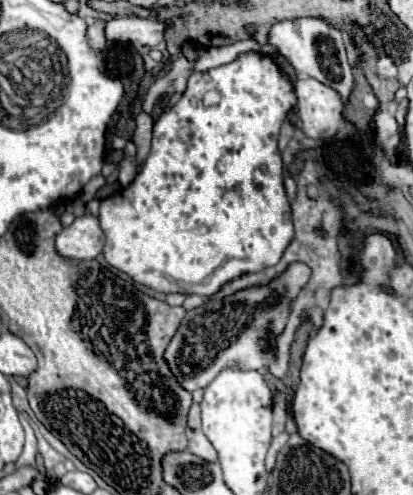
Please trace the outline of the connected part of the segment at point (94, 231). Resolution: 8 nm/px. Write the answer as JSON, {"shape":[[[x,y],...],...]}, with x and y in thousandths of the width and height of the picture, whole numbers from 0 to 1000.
{"shape":[[[223,432],[184,440],[165,461],[136,477],[136,505],[155,521],[223,525],[252,501],[252,469],[242,448]]]}

